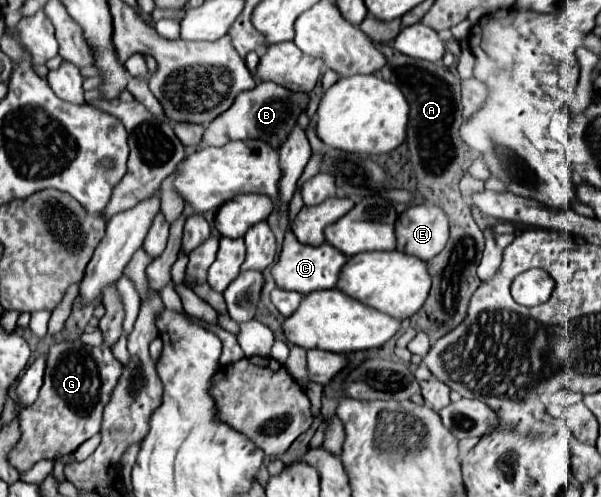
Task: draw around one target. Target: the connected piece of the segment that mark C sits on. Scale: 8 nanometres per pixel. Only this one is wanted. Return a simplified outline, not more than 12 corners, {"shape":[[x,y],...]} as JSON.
{"shape":[[287,231],[271,273],[279,289],[333,289],[347,257]]}

